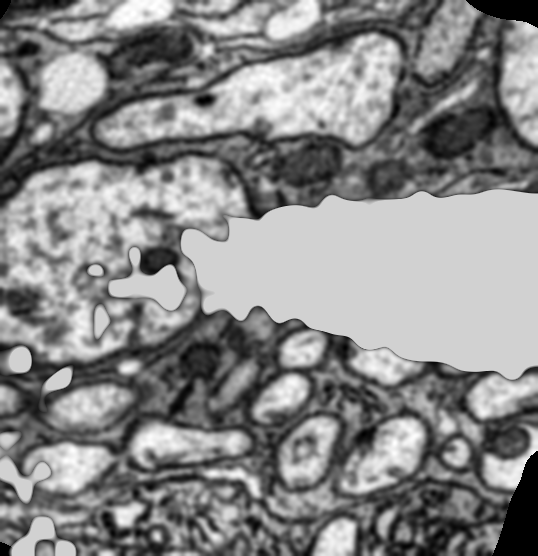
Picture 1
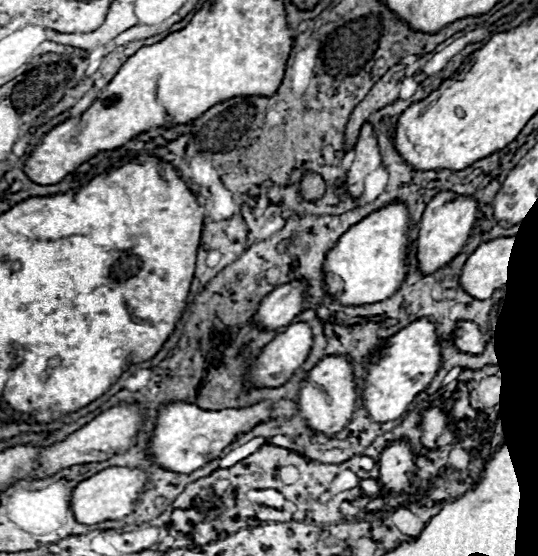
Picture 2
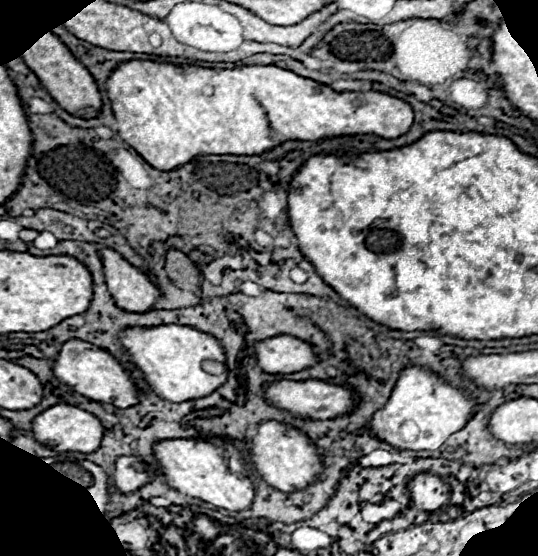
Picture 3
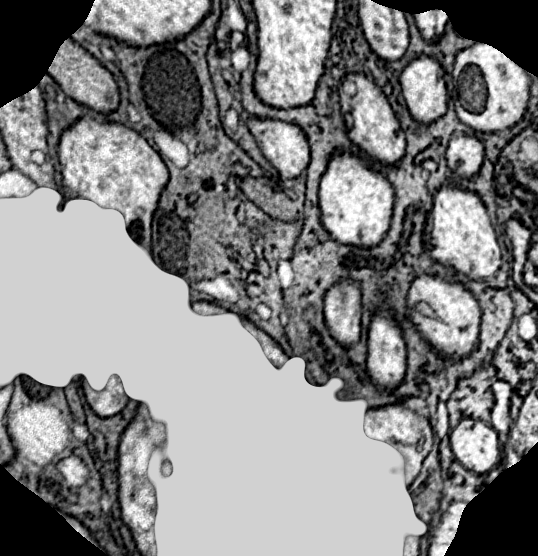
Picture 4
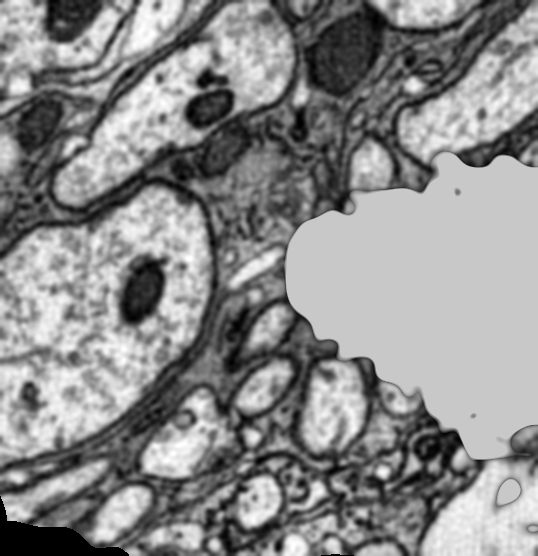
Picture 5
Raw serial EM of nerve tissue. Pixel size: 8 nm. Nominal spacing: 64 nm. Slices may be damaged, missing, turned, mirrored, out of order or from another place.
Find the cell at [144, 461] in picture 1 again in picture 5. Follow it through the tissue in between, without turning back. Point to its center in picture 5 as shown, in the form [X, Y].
[176, 453]

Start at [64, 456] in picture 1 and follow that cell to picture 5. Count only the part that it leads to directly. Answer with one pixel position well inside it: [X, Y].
[127, 506]

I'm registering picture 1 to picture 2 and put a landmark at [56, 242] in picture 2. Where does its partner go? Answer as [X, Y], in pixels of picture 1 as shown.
[99, 211]

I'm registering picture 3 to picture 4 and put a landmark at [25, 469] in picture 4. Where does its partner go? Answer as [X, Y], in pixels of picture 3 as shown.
[468, 42]

